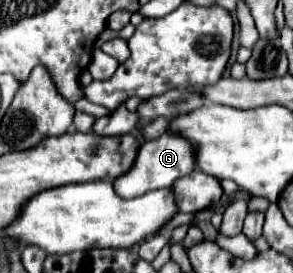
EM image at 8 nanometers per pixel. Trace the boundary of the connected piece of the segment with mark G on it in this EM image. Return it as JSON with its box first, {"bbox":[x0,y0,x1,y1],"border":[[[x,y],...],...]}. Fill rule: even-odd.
{"bbox":[113,130,197,198],"border":[[[167,130],[163,132],[159,138],[155,140],[145,140],[135,164],[131,166],[129,172],[125,172],[123,176],[119,176],[113,186],[117,190],[119,196],[123,198],[133,198],[133,196],[141,196],[145,192],[151,190],[159,190],[159,188],[171,188],[175,184],[175,180],[179,180],[185,174],[191,174],[197,168],[197,160],[195,160],[195,144],[191,140],[185,140],[181,134]]]}

